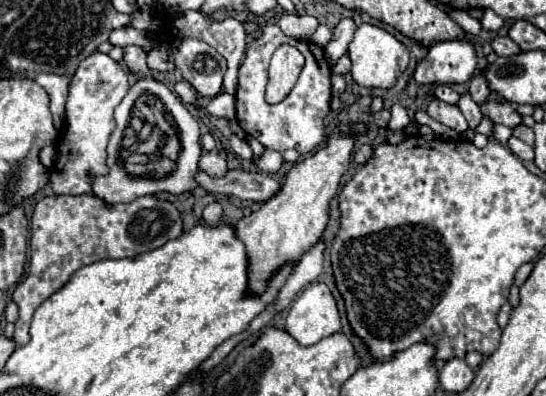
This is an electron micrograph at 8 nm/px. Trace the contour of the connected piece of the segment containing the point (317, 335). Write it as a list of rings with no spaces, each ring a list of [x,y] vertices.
[[[311,283],[293,301],[285,331],[303,347],[315,345],[341,329],[337,303],[325,283]]]

